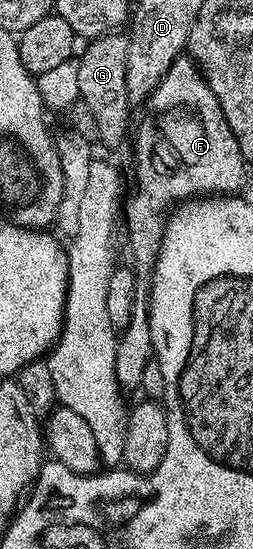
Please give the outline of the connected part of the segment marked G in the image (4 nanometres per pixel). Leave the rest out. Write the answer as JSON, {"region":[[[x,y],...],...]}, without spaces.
{"region":[[[119,31],[110,32],[106,36],[97,36],[89,39],[79,53],[76,65],[78,66],[78,90],[80,99],[90,106],[97,122],[99,143],[108,148],[116,148],[124,140],[124,131],[129,131],[128,107],[130,101],[126,90],[126,54],[128,53],[128,37]]]}

